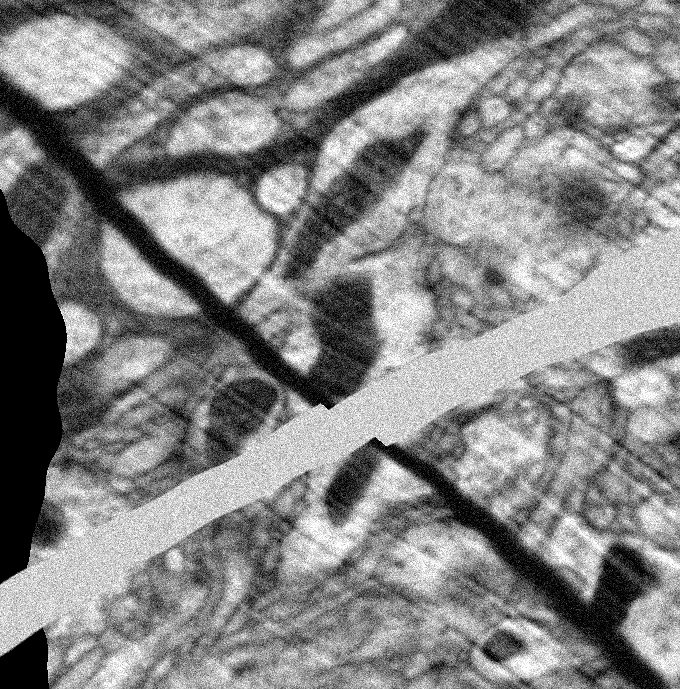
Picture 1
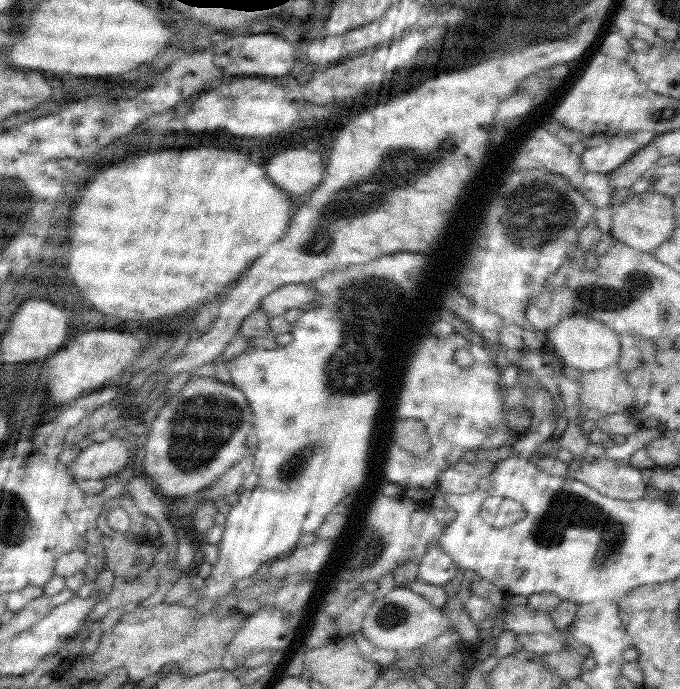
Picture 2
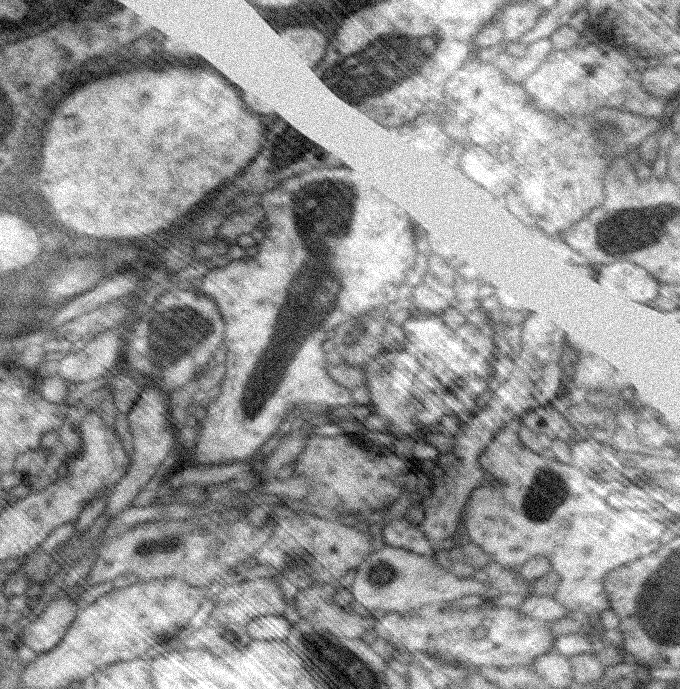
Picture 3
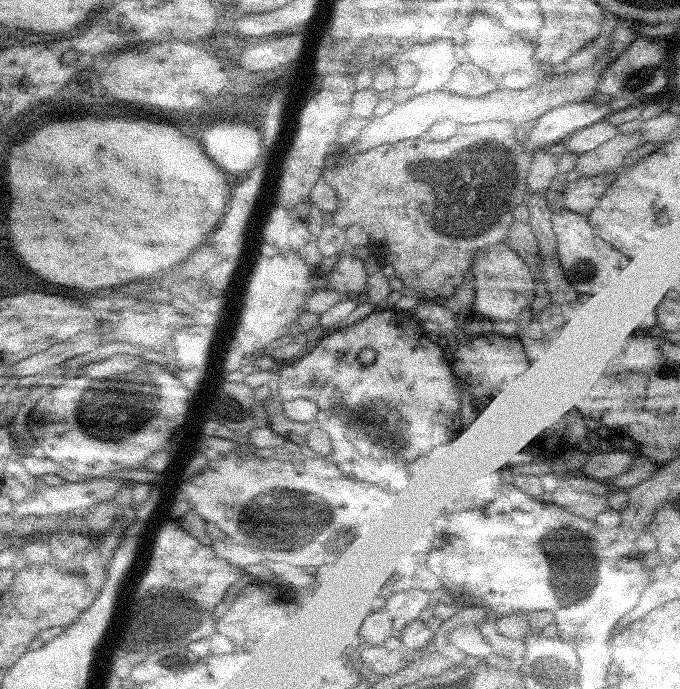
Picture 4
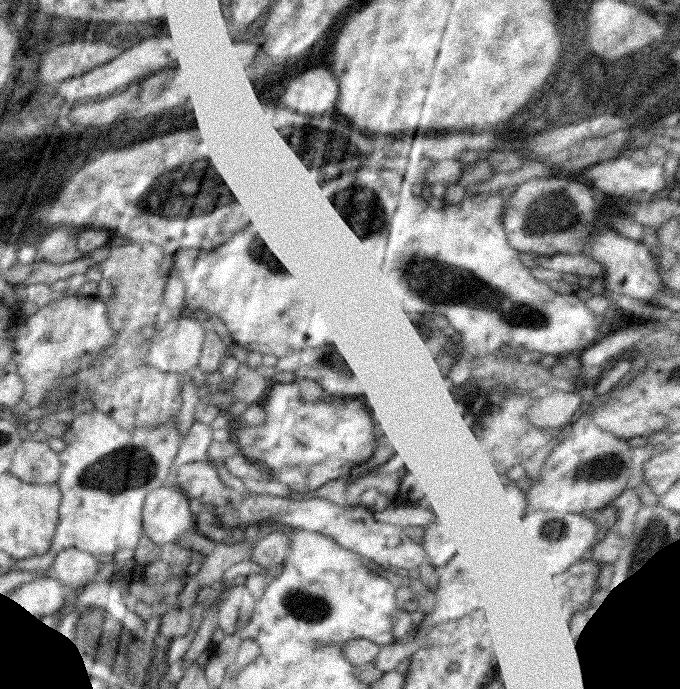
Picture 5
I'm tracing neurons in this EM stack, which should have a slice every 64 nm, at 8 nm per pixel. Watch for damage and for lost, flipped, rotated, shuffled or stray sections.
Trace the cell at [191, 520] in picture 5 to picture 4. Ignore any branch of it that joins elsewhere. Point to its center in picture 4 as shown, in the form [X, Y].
[502, 284]

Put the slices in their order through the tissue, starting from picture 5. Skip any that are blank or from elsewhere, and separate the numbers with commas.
5, 3, 1, 2, 4

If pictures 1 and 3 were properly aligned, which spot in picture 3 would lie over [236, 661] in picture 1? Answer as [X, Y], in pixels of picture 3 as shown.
[138, 538]

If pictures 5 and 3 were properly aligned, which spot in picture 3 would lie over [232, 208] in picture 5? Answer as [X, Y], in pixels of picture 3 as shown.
[367, 103]

